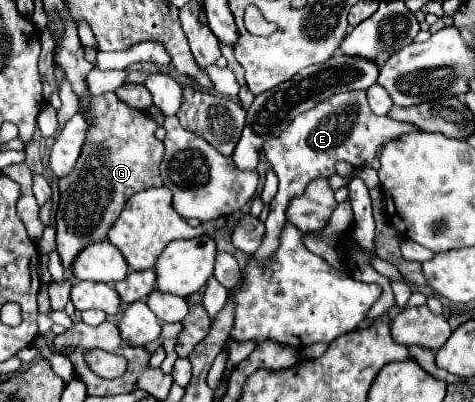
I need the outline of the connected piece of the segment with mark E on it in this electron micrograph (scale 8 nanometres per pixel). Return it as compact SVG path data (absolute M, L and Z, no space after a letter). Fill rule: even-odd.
M363 90L335 94L335 96L319 102L309 112L303 112L301 116L297 116L285 132L281 132L277 138L271 138L271 140L267 140L267 144L263 144L263 152L267 156L273 172L279 176L279 190L269 204L271 212L269 212L269 218L265 220L267 230L265 230L263 242L261 242L259 250L253 254L253 258L259 264L271 262L271 258L279 250L279 244L281 244L279 238L281 238L281 232L287 222L285 220L287 202L293 196L301 194L309 180L313 180L317 176L333 176L335 164L341 160L345 160L353 166L369 164L387 140L395 140L397 136L403 136L413 130L417 130L413 124L407 126L405 122L397 122L389 116L375 116L369 108L367 94Z

